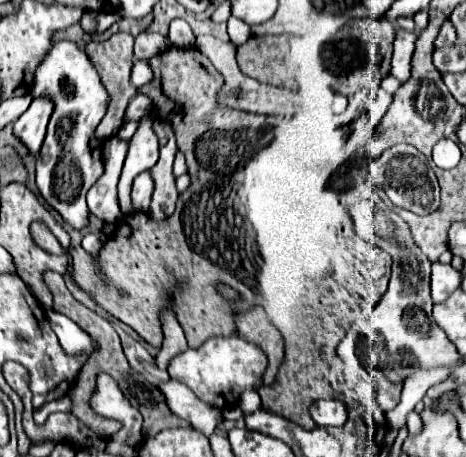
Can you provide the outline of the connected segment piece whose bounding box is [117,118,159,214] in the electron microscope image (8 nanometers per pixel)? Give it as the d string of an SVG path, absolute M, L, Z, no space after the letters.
M141 118L139 120L139 128L133 134L133 138L129 140L129 150L127 150L127 158L123 164L123 172L119 178L119 202L121 202L121 212L133 212L131 206L131 198L129 198L129 186L131 180L149 170L151 164L155 164L159 158L159 144L157 144L157 136L151 130L151 122L149 118Z

